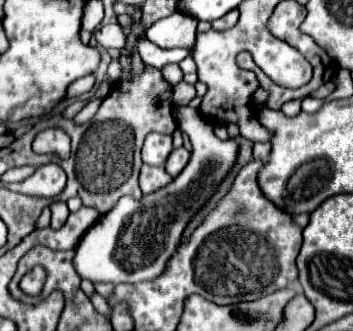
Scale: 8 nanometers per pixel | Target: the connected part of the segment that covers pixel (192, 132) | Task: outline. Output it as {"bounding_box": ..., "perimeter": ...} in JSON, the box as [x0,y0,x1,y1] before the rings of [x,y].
{"bounding_box":[73,106,239,284],"perimeter":[[[175,106],[173,116],[177,128],[185,132],[193,144],[187,166],[167,186],[151,194],[143,194],[141,200],[123,196],[83,234],[73,256],[73,266],[81,280],[89,280],[93,284],[135,284],[161,276],[181,244],[183,230],[191,218],[205,206],[217,186],[233,170],[239,154],[239,144],[235,140],[219,140],[213,134],[213,126],[195,108]]]}

